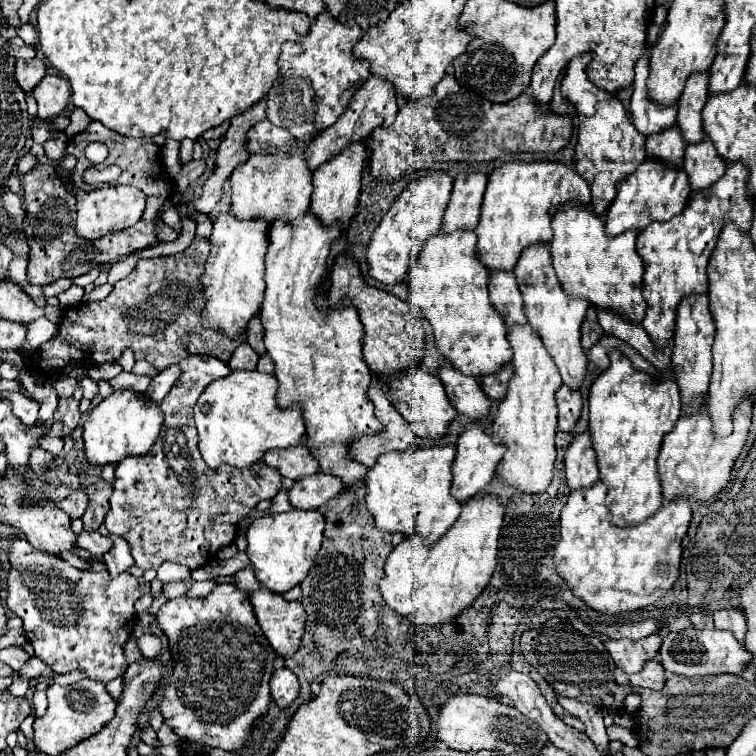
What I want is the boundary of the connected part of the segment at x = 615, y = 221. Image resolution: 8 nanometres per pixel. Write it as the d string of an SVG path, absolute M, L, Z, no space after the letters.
M646 158L634 174L630 174L624 182L618 184L618 196L606 212L606 234L620 236L622 232L636 230L642 232L652 222L666 222L678 216L690 198L688 176L682 168L658 162L654 158Z

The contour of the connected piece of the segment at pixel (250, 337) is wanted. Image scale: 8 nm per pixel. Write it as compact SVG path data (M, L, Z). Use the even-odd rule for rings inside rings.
M256 316L250 326L248 326L248 334L246 334L246 342L256 350L258 356L262 356L264 350L264 328L260 324L260 316Z

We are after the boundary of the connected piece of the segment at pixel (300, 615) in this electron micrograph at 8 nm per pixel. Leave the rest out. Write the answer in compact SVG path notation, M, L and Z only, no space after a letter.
M268 590L250 594L258 624L278 656L288 658L298 650L306 612L300 602L286 602Z

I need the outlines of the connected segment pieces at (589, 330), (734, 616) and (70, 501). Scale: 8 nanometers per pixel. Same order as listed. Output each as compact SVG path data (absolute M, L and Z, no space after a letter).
M584 320L582 322L582 348L588 350L592 348L600 338L602 338L602 328L596 320Z
M718 610L714 612L714 624L718 630L728 630L736 636L740 644L744 644L744 634L746 634L746 618L742 610Z
M74 490L68 498L64 498L64 500L58 504L58 508L62 508L72 520L74 520L74 518L80 518L80 516L84 514L86 506L88 506L88 498L86 498L86 494L84 494L82 490Z

